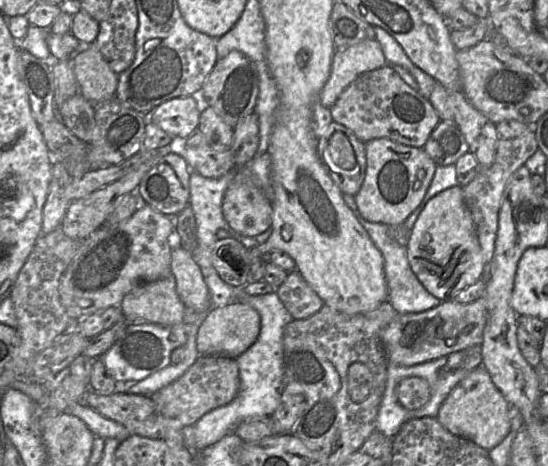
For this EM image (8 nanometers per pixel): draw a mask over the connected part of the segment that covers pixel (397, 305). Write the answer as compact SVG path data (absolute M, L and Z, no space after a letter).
M343 194L343 200L383 256L385 278L388 288L388 301L396 313L419 313L437 306L441 300L430 294L418 280L409 265L406 247L391 238L390 226L365 220L358 211L354 196Z

